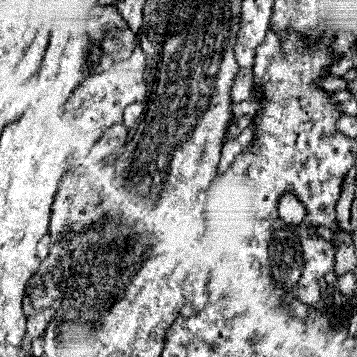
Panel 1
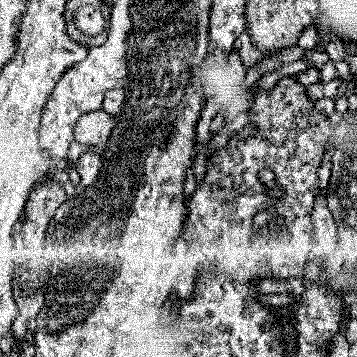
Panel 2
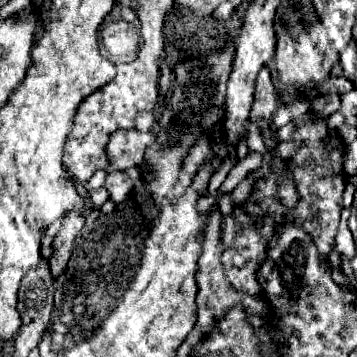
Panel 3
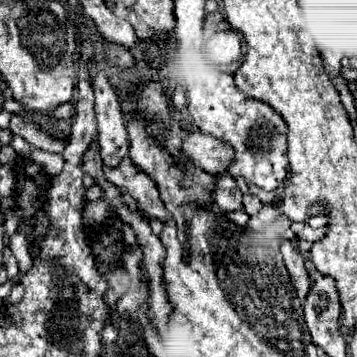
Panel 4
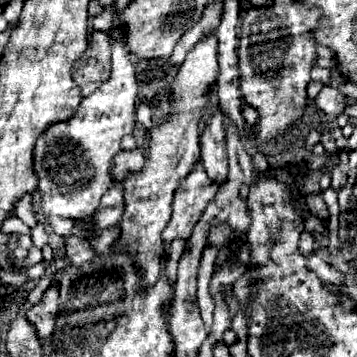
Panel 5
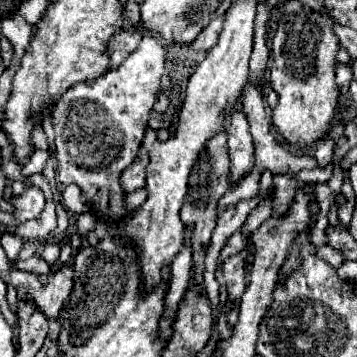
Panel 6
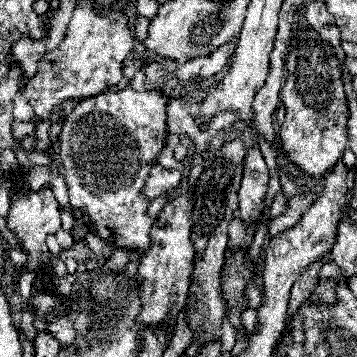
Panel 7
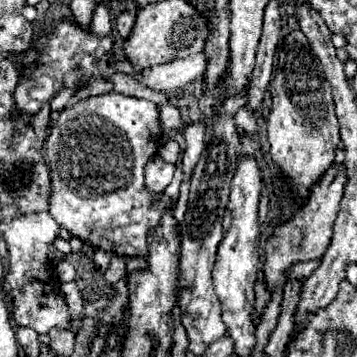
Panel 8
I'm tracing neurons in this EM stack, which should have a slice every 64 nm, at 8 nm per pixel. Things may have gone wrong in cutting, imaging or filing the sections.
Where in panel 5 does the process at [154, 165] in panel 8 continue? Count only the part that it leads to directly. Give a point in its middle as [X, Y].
[111, 210]

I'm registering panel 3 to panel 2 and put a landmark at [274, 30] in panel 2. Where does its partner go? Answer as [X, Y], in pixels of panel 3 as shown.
[303, 53]

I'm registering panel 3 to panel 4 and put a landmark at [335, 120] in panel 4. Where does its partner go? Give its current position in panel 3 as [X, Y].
[13, 117]

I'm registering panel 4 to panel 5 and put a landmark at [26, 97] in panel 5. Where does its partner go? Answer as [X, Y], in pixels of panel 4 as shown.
[290, 67]

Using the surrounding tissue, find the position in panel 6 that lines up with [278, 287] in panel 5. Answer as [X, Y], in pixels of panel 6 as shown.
[291, 272]

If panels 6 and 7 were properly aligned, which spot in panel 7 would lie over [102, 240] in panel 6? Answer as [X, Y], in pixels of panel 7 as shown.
[114, 256]

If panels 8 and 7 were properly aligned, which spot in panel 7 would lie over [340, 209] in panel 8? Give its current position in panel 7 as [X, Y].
[347, 217]

